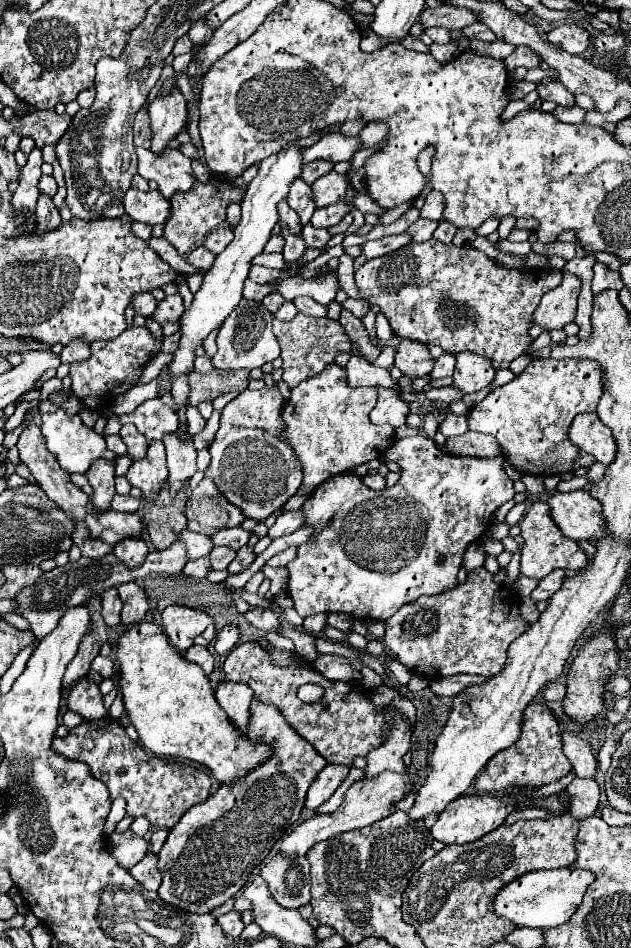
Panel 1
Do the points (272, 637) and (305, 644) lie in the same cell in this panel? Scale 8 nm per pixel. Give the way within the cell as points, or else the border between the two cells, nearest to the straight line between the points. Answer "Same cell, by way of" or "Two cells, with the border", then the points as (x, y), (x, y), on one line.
Two cells, with the border (277, 631), (278, 633), (280, 633), (280, 635), (283, 635), (288, 639), (292, 639), (295, 645), (295, 652)

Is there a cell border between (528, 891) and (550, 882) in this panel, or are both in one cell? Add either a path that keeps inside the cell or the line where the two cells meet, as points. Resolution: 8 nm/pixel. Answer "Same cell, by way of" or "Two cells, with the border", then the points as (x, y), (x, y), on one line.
Same cell, by way of (539, 889)

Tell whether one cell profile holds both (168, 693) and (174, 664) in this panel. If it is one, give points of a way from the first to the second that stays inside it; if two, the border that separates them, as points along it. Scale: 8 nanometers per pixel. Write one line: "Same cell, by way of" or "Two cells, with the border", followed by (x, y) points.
Same cell, by way of (175, 679)

